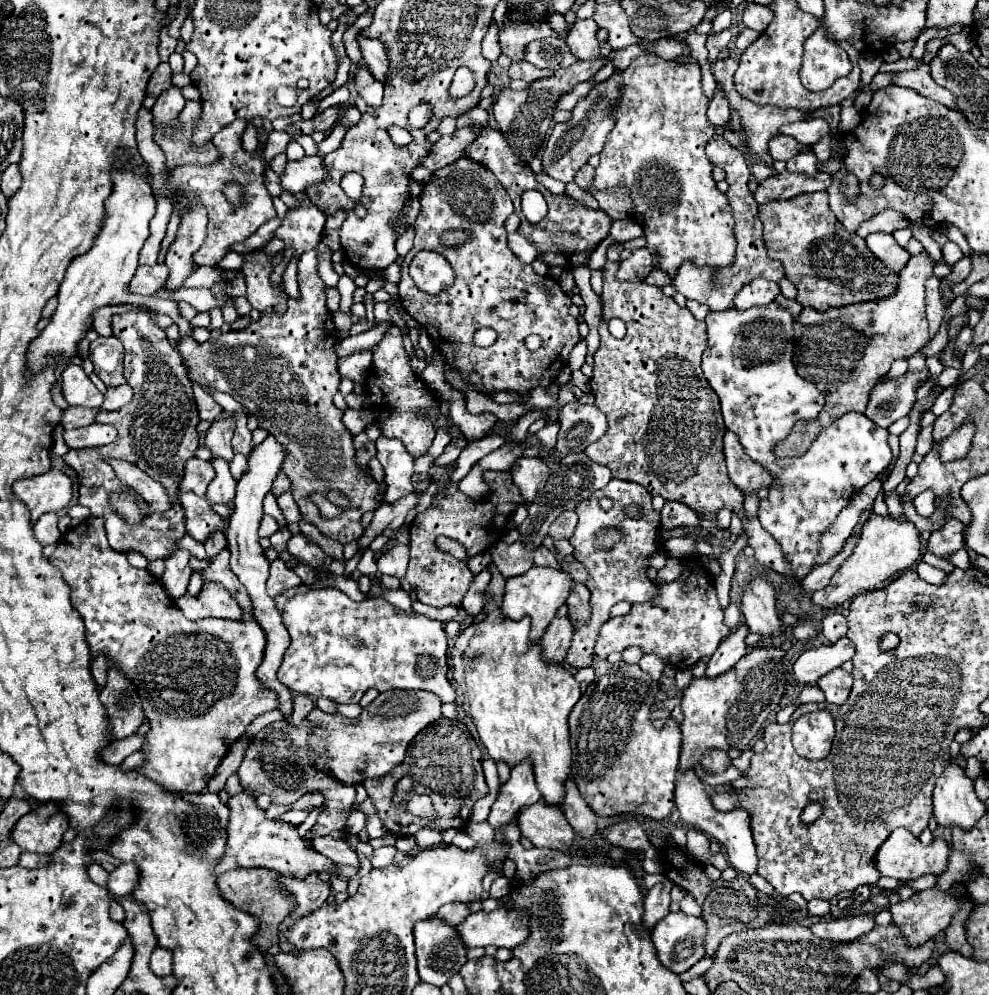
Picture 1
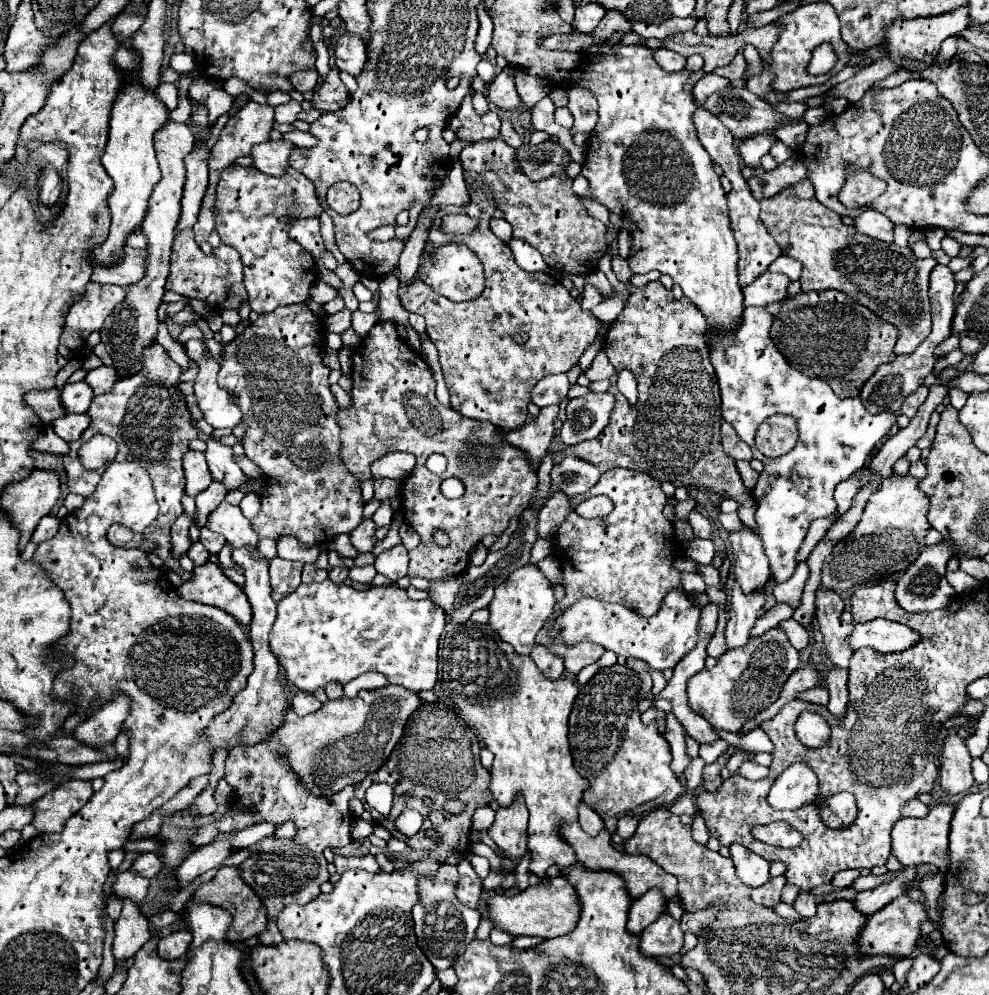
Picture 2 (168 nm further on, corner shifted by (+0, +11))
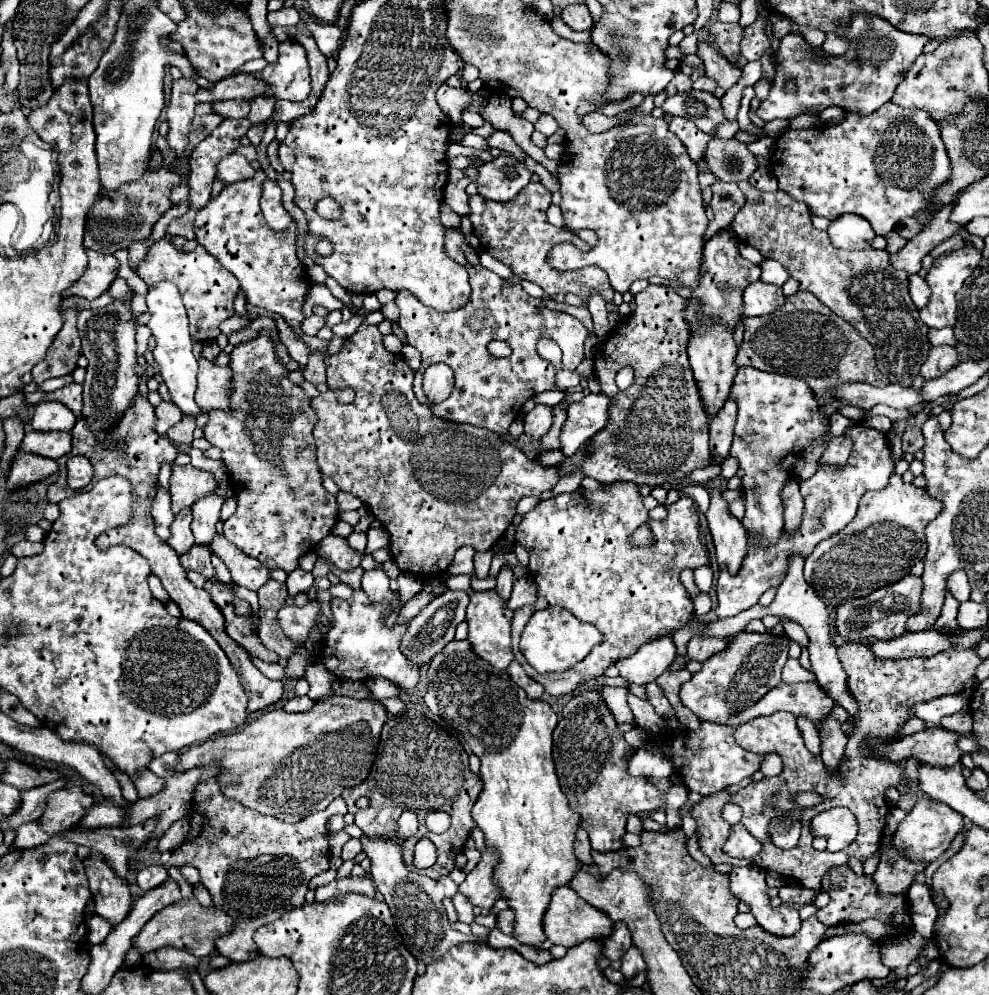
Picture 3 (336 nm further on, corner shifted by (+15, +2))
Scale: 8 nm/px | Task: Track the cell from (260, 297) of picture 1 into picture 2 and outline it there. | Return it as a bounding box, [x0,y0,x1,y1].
[217,166,323,314]

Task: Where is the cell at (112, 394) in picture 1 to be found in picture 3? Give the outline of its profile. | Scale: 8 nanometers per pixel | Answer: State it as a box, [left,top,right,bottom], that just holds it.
[42,383,82,417]

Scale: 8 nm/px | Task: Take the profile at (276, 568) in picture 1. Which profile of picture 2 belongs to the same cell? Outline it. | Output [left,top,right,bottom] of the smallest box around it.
[269,556,303,602]

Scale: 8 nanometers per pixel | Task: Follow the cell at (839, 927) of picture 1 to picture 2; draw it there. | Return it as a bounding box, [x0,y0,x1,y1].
[853,866,917,916]

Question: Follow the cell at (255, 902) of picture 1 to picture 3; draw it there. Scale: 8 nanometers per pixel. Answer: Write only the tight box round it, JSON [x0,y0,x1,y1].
[132,897,232,957]

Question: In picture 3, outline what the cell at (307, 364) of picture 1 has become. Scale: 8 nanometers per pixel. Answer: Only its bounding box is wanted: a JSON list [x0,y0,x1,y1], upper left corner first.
[204,331,338,573]

